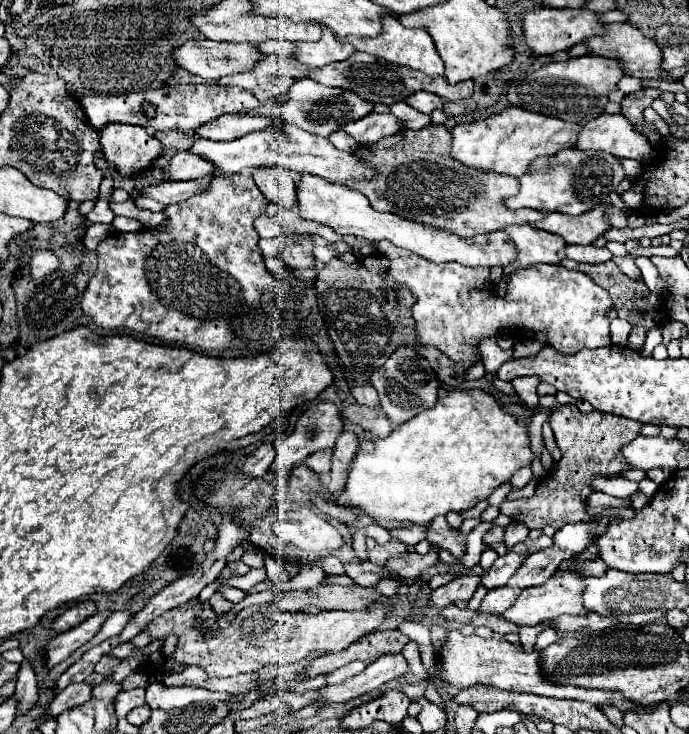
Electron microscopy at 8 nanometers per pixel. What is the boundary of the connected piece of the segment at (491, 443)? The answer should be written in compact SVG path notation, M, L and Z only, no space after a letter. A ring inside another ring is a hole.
M477 388L449 390L433 408L401 424L387 438L361 442L345 492L337 502L313 498L313 504L343 520L353 532L377 520L429 524L447 512L473 508L533 458L527 426L505 414L493 395ZM351 508L363 510L363 516L357 518Z

